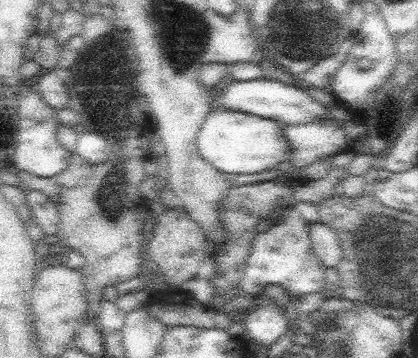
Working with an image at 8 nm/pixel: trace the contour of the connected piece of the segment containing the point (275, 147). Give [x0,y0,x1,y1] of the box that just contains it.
[197,110,292,178]

